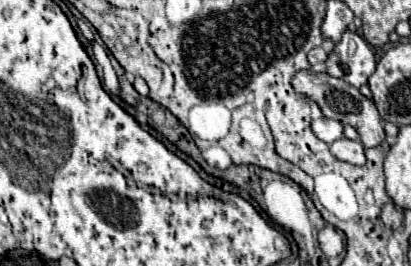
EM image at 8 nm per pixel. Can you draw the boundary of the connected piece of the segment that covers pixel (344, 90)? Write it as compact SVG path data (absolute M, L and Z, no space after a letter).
M306 70L298 72L292 78L292 86L300 94L308 94L322 108L322 114L326 118L334 118L334 120L340 120L344 124L354 126L360 134L360 142L364 144L364 148L374 148L384 140L384 120L380 118L374 102L370 98L362 96L358 88L354 88L354 86L350 86L350 84L342 82L340 78L334 78L330 74L314 74L314 72L306 72Z

